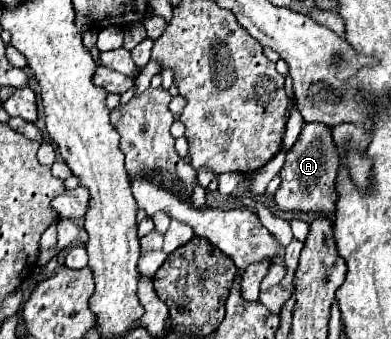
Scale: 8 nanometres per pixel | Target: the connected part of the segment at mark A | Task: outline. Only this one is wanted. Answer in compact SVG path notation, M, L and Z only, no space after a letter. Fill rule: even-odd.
M305 123L303 131L293 145L291 151L287 151L285 167L281 169L281 187L275 193L275 205L281 211L303 211L303 213L333 213L337 203L337 189L335 179L339 171L341 159L337 153L337 147L333 145L333 139L329 137L329 127L321 123Z

